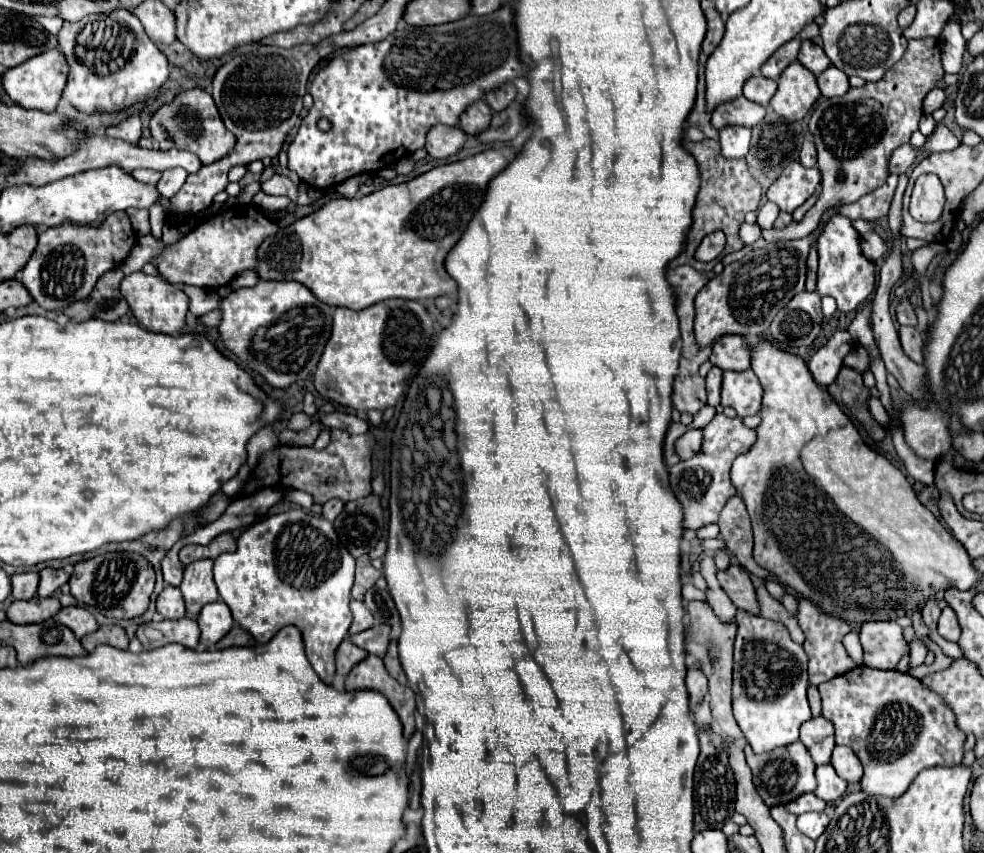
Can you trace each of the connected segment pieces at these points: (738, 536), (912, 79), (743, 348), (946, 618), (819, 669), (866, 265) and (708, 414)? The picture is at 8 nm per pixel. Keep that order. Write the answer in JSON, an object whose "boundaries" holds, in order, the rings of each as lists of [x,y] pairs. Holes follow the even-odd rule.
{"boundaries":[[[[739,495],[731,497],[721,515],[719,523],[721,527],[721,539],[727,543],[729,553],[733,553],[741,567],[745,567],[749,573],[753,573],[759,579],[767,579],[771,573],[767,573],[763,567],[759,567],[753,561],[753,533],[751,533],[751,521],[745,509],[745,503]]],[[[935,37],[911,39],[901,61],[897,61],[883,75],[881,81],[867,81],[863,87],[851,87],[843,97],[819,101],[809,119],[809,131],[813,133],[815,147],[817,147],[817,169],[821,171],[823,177],[821,181],[823,189],[819,201],[805,213],[801,223],[793,221],[785,229],[765,229],[753,245],[745,245],[741,251],[725,255],[723,265],[741,259],[751,249],[759,249],[769,241],[799,239],[811,235],[817,229],[821,215],[829,207],[855,203],[859,201],[859,197],[881,187],[887,177],[887,163],[891,153],[899,145],[909,143],[909,137],[917,131],[919,119],[923,115],[925,95],[937,85],[945,89],[943,75],[945,71],[941,67],[939,39]],[[867,99],[875,99],[879,107],[873,109],[873,105],[865,105]]],[[[725,335],[713,343],[711,363],[723,371],[747,371],[751,367],[751,345],[745,337]]],[[[947,606],[941,612],[937,629],[941,631],[941,637],[949,639],[949,641],[957,641],[961,635],[961,627],[958,623],[956,613]]],[[[797,597],[797,609],[799,609],[797,611],[799,613],[799,627],[803,629],[803,633],[807,637],[803,647],[805,647],[805,653],[809,655],[809,683],[819,685],[819,683],[823,683],[827,679],[833,679],[833,677],[837,677],[841,673],[847,673],[847,671],[855,669],[857,667],[855,661],[847,653],[843,653],[843,643],[841,643],[847,629],[851,629],[849,623],[841,621],[841,619],[837,619],[833,615],[823,613],[821,609],[817,609],[805,597]]],[[[831,217],[825,231],[817,241],[819,253],[819,271],[817,271],[817,293],[821,297],[829,295],[837,301],[837,309],[843,313],[853,311],[859,303],[863,303],[873,289],[876,289],[875,264],[863,257],[859,249],[859,233],[853,229],[851,221],[845,217]]],[[[701,409],[689,427],[691,427],[691,429],[705,427],[705,425],[707,425],[707,423],[709,423],[713,417],[715,417],[715,409]]]]}

